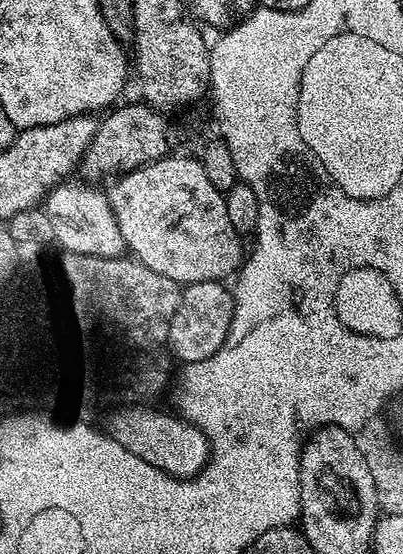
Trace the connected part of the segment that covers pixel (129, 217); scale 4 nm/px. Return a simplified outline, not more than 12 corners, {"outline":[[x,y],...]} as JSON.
{"outline":[[170,154],[108,185],[124,247],[176,284],[243,263],[225,193]]}

